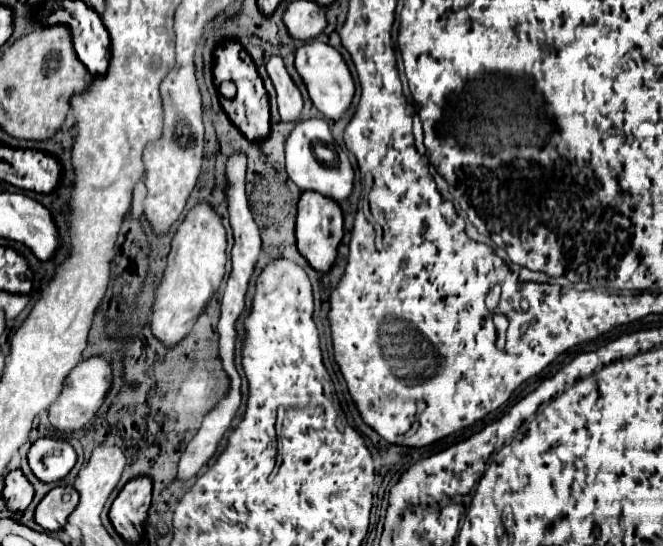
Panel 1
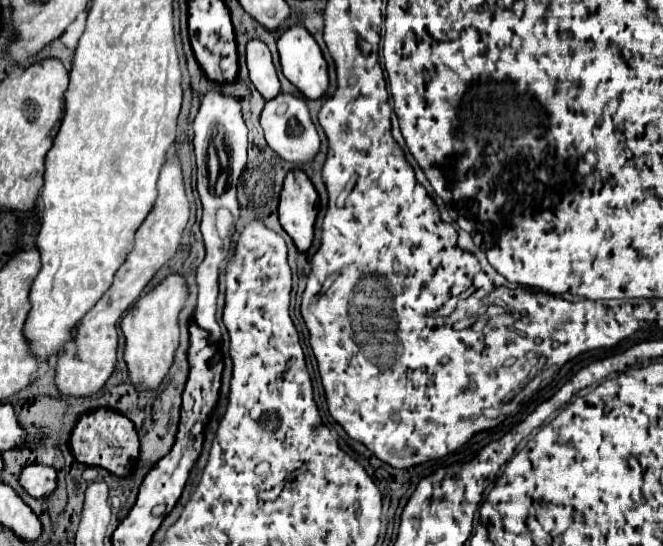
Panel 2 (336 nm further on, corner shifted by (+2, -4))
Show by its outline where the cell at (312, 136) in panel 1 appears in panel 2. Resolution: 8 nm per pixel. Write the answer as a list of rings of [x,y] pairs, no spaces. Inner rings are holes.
[[[281,93],[273,101],[267,101],[263,113],[261,113],[261,125],[265,131],[267,145],[287,163],[311,163],[317,153],[321,151],[321,139],[317,135],[317,129],[311,121],[309,109],[303,99],[297,99],[289,93]]]

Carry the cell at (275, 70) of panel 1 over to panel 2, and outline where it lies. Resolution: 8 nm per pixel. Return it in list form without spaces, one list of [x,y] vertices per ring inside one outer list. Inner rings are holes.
[[[253,39],[247,43],[247,67],[249,67],[251,83],[267,101],[275,99],[281,93],[281,85],[277,79],[271,53],[263,41]]]

